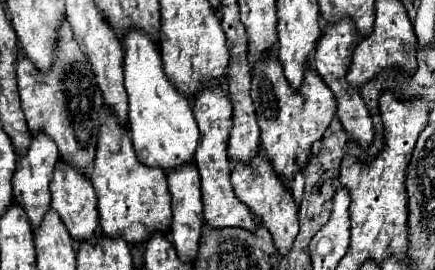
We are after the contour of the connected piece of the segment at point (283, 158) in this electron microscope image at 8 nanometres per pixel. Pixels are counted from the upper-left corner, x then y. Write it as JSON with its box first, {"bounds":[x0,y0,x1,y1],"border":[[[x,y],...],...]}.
{"bounds":[251,58,337,182],"border":[[[271,58],[271,62],[263,62],[263,66],[253,66],[251,98],[257,110],[263,150],[269,156],[273,170],[285,182],[291,182],[293,176],[307,166],[311,158],[311,146],[319,142],[329,128],[337,110],[335,96],[313,70],[305,72],[305,82],[299,92],[295,92],[285,80],[279,60]]]}

